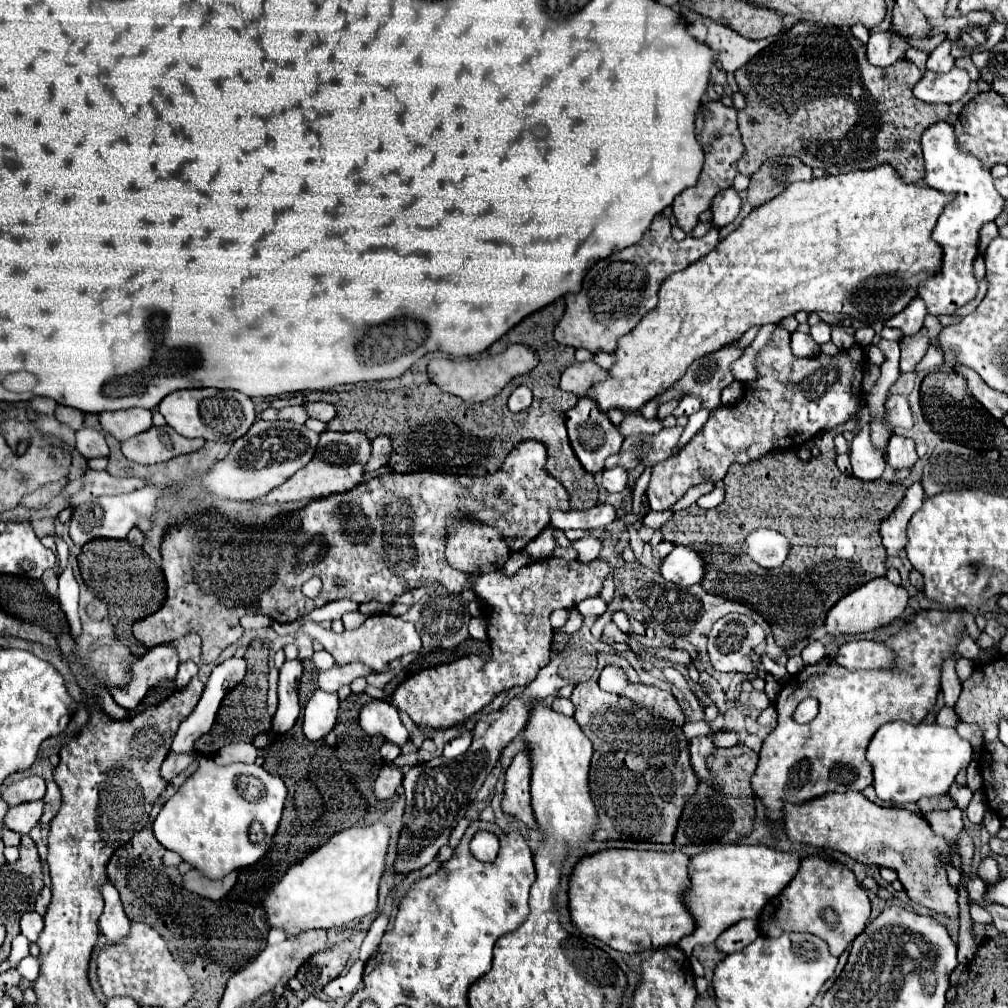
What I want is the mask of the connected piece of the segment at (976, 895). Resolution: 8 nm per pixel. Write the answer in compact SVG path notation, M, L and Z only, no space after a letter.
M969 877L967 879L967 895L969 895L969 899L973 899L973 901L985 899L985 897L981 897L981 895L985 895L985 887L987 885L979 877Z

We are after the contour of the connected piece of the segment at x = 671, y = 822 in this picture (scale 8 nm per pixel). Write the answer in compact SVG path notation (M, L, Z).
M599 651L597 661L595 675L583 685L575 685L571 695L575 721L595 749L589 773L591 797L599 813L595 839L673 843L683 805L693 797L699 783L689 763L689 743L681 727L659 721L659 717L651 717L647 709L635 707L629 699L599 689L597 679L605 665L619 665L629 681L639 681L635 669L623 657L611 651Z

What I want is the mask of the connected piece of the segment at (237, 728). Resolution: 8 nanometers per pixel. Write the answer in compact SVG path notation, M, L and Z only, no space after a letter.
M253 641L245 653L245 661L247 661L247 675L243 679L243 683L235 689L231 689L231 693L227 693L227 697L221 703L221 709L217 713L217 721L211 727L211 733L205 733L203 737L199 737L199 741L195 741L195 751L199 755L205 757L215 757L215 753L223 747L223 743L231 743L231 741L247 741L253 743L253 739L259 733L267 733L271 729L271 717L267 713L267 657L269 657L269 647L263 641Z

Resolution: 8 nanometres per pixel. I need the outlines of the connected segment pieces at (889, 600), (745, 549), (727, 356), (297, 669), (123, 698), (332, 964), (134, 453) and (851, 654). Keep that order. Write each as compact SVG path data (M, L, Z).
M877 577L873 581L867 581L853 593L849 593L847 597L843 597L843 601L839 601L839 605L835 605L835 609L831 609L831 613L827 615L825 625L831 635L875 631L877 627L883 627L895 621L905 611L907 603L909 603L909 593L903 585L891 583L887 577Z
M755 529L739 545L741 553L747 555L763 569L781 567L791 549L787 537L773 529Z
M737 343L725 345L715 353L709 353L691 363L687 373L669 389L667 393L659 395L657 401L649 401L647 405L661 405L681 393L697 395L703 401L703 407L719 407L721 405L721 391L729 387L735 377L731 373L731 365L743 355Z
M299 659L285 661L279 671L279 707L273 717L273 731L287 733L297 717L300 717L301 707L298 699L298 686L303 673L303 665Z
M167 645L153 647L147 655L139 657L131 665L133 679L129 681L129 685L125 685L123 689L117 689L117 687L111 689L115 703L127 711L135 709L143 701L149 689L153 689L161 681L175 679L177 665L179 665L179 659L171 647Z
M333 947L329 951L323 953L315 953L299 971L297 971L297 979L301 981L301 985L311 993L317 995L323 991L323 987L333 981L335 977L339 977L339 973L345 967L347 961L347 953L341 951L339 947Z
M151 427L127 441L123 441L123 455L135 463L151 465L169 461L177 455L193 453L205 445L203 439L187 439L175 433L173 427Z
M851 641L837 653L837 663L847 669L885 669L893 665L891 651L877 641Z

